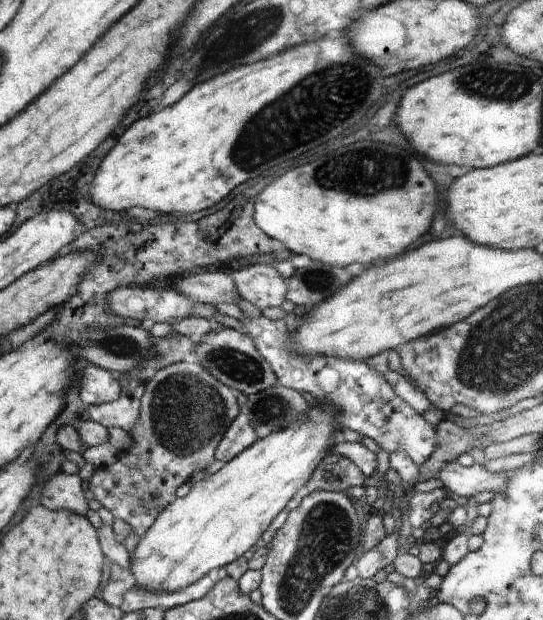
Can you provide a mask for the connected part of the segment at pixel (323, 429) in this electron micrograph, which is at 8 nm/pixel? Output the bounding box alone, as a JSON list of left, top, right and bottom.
[129,403,341,592]

